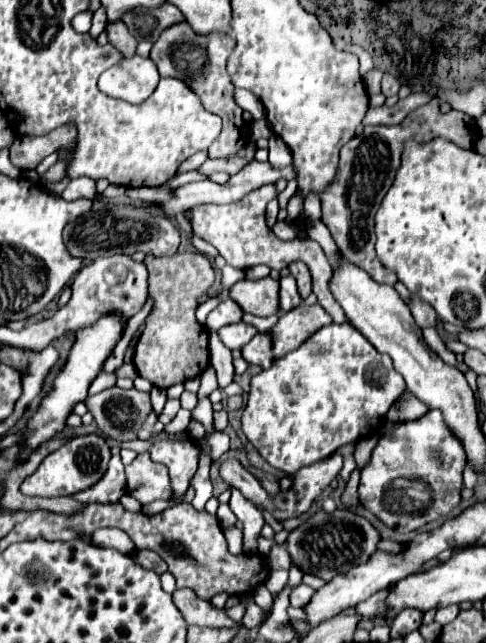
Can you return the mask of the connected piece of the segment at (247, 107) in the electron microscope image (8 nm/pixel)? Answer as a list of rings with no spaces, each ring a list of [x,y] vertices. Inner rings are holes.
[[[236,89],[236,103],[244,111],[248,111],[254,117],[254,121],[264,119],[264,105],[254,97],[254,93],[250,93],[246,89]]]

